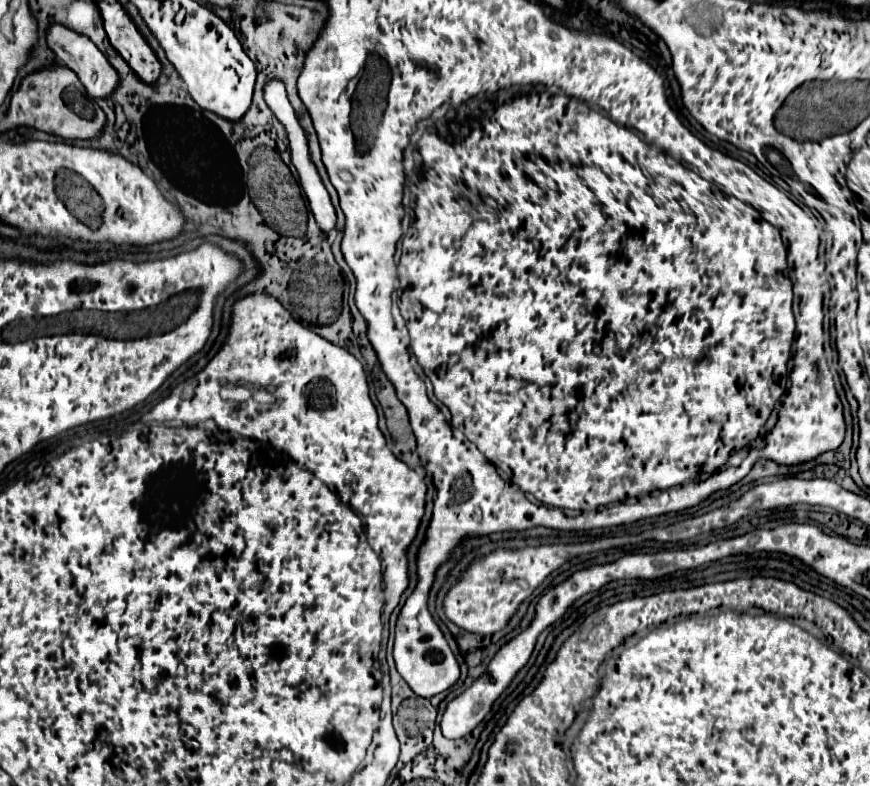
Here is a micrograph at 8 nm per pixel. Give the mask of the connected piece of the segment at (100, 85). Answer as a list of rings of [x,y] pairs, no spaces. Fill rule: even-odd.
[[[49,24],[45,38],[47,38],[47,46],[55,52],[55,56],[59,58],[59,62],[65,64],[67,68],[71,68],[71,70],[79,76],[81,84],[85,86],[85,90],[87,90],[93,98],[103,98],[103,96],[109,96],[109,94],[115,92],[117,82],[119,82],[117,72],[115,72],[115,68],[107,62],[107,58],[103,56],[103,52],[101,52],[87,36],[83,36],[83,34],[75,32],[75,30],[71,30],[71,28],[63,26],[63,24]]]

